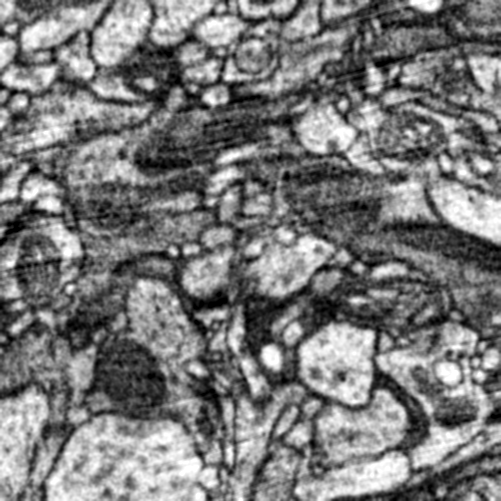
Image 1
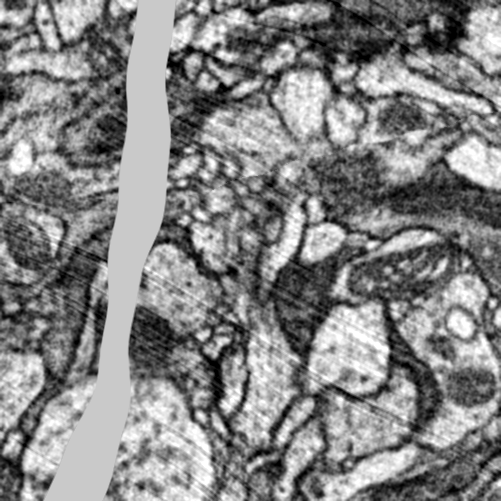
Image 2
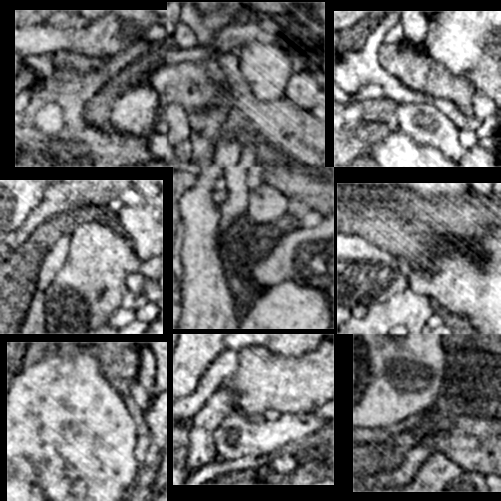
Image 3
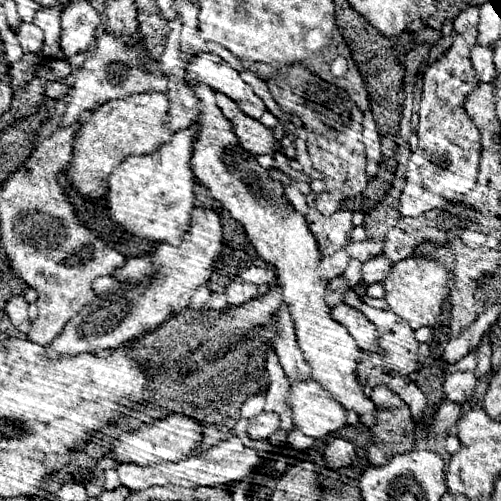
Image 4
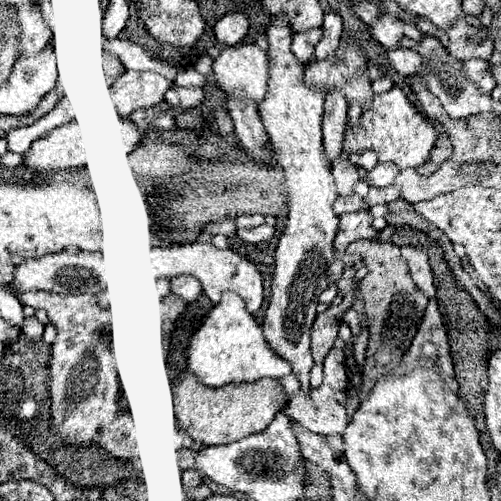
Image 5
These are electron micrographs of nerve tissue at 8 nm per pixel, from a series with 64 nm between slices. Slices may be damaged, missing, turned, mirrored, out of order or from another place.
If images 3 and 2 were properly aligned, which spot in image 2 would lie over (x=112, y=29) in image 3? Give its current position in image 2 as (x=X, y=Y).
(x=87, y=53)

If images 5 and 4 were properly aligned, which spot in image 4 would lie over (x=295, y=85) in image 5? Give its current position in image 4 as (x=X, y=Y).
(x=355, y=375)

